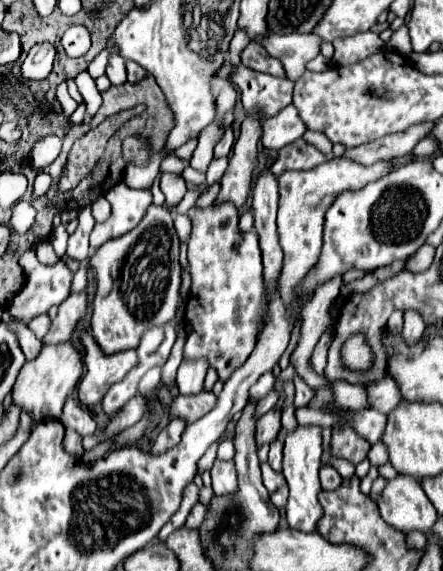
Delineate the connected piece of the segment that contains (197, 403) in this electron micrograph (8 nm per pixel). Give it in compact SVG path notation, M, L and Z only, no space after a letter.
M203 392L199 396L183 396L183 394L179 394L169 406L169 420L181 418L187 424L193 424L195 420L199 420L207 412L211 412L211 408L215 406L215 400L217 398L211 392Z

